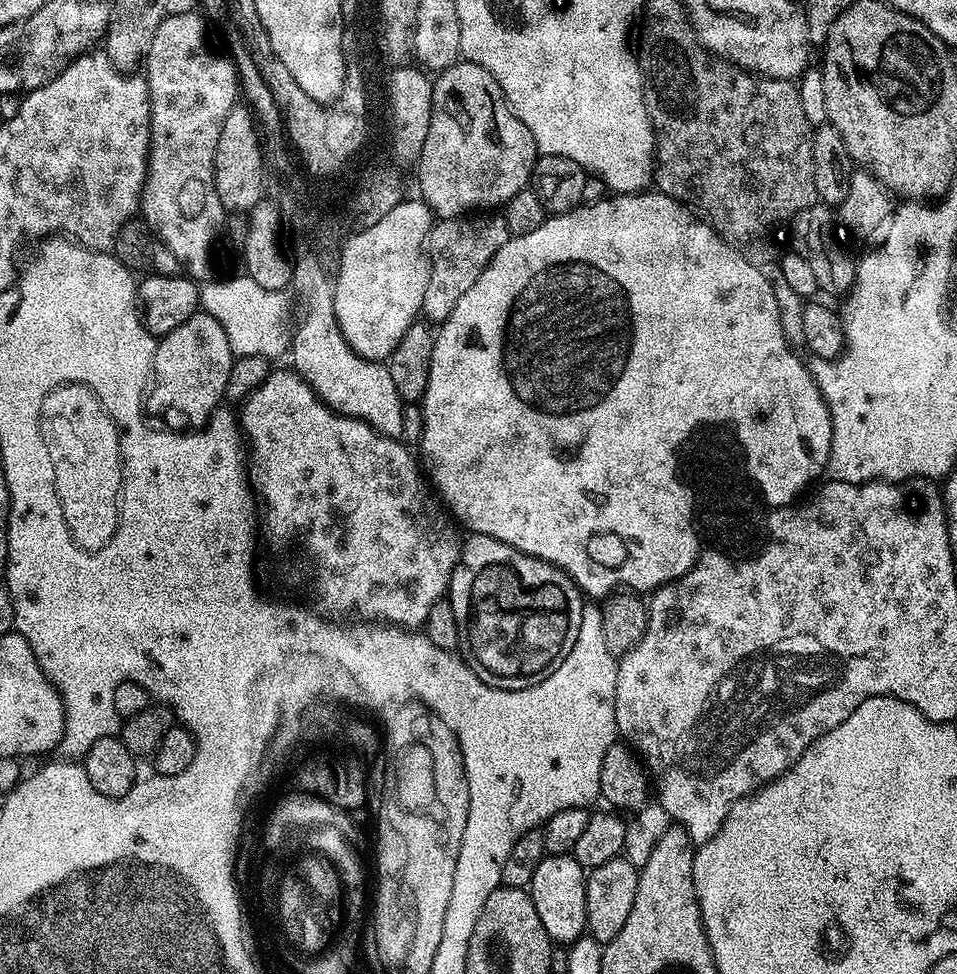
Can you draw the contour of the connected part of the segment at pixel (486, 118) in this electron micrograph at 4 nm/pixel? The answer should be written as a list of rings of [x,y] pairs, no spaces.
[[[457,59],[456,63],[450,67],[442,69],[440,73],[432,80],[432,117],[430,118],[430,130],[426,134],[426,142],[420,151],[420,159],[418,167],[420,167],[420,192],[425,204],[432,209],[437,217],[447,218],[450,216],[463,216],[471,213],[473,210],[496,210],[499,206],[507,205],[508,201],[514,198],[514,194],[518,194],[522,189],[529,187],[532,179],[532,168],[536,164],[536,143],[530,134],[530,130],[517,118],[512,112],[508,99],[504,97],[502,86],[498,86],[498,82],[494,78],[494,74],[490,74],[490,70],[486,70],[482,66],[478,66],[473,60]]]

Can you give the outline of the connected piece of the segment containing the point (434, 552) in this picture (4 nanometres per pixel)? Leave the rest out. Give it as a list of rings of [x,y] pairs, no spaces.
[[[295,370],[269,371],[266,382],[262,382],[260,388],[244,397],[238,408],[238,419],[240,431],[250,445],[250,484],[267,511],[268,544],[272,544],[276,552],[284,552],[284,568],[288,568],[288,572],[296,572],[296,576],[308,576],[308,584],[316,588],[316,596],[320,596],[320,600],[324,600],[328,608],[360,608],[372,615],[403,620],[403,625],[409,630],[416,630],[424,625],[434,605],[445,599],[452,571],[460,560],[462,536],[456,533],[457,525],[449,509],[441,503],[437,493],[430,487],[414,452],[412,457],[411,450],[400,444],[404,442],[397,437],[384,436],[364,420],[356,416],[346,416],[343,412],[329,407]]]

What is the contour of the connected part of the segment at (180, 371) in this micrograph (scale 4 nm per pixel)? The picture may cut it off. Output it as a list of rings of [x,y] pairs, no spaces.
[[[197,310],[193,316],[186,318],[186,322],[182,322],[182,326],[159,337],[155,358],[160,372],[160,381],[156,389],[158,410],[166,410],[168,420],[173,420],[173,423],[189,424],[196,430],[202,428],[212,416],[212,411],[221,407],[225,399],[234,359],[232,347],[226,338],[226,330],[222,330],[218,318],[203,310]]]

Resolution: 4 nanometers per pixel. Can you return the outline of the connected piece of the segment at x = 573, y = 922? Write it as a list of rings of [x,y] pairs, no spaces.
[[[545,855],[544,860],[538,862],[538,870],[534,870],[530,895],[534,902],[534,910],[538,910],[538,918],[542,918],[542,926],[546,926],[546,934],[557,945],[573,944],[579,936],[585,935],[588,926],[586,869],[577,862],[575,856]]]

